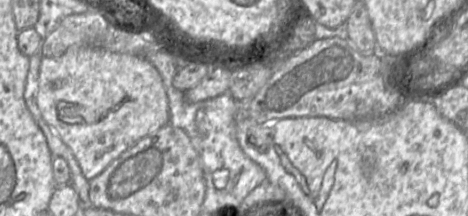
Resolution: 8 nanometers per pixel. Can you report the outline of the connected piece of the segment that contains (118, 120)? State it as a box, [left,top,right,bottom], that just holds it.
[37,46,169,181]

